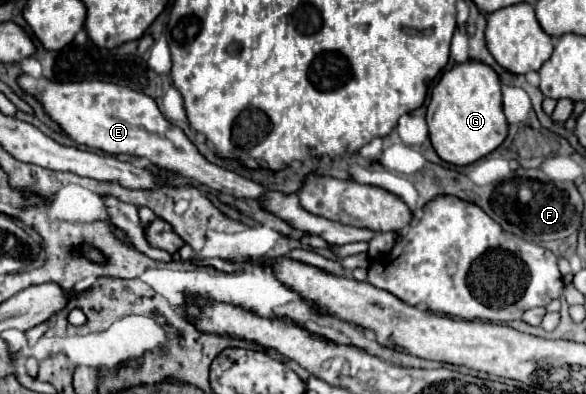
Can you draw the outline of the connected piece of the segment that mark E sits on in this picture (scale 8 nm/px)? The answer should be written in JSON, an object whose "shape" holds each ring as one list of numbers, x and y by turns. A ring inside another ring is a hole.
{"shape":[[22,74,18,82,22,90,34,94,44,104,44,110,50,114,50,118,56,120,62,126,62,130,78,144,84,144,94,150,104,150,108,154,130,154,148,158,152,164,160,168,172,170,216,192,232,194,236,198,258,200,268,190,266,186,252,182,236,172,210,164,186,138,186,134,178,126,174,126,168,118,162,116,156,102,146,94,108,82,58,84,46,78,32,78,28,74]]}

